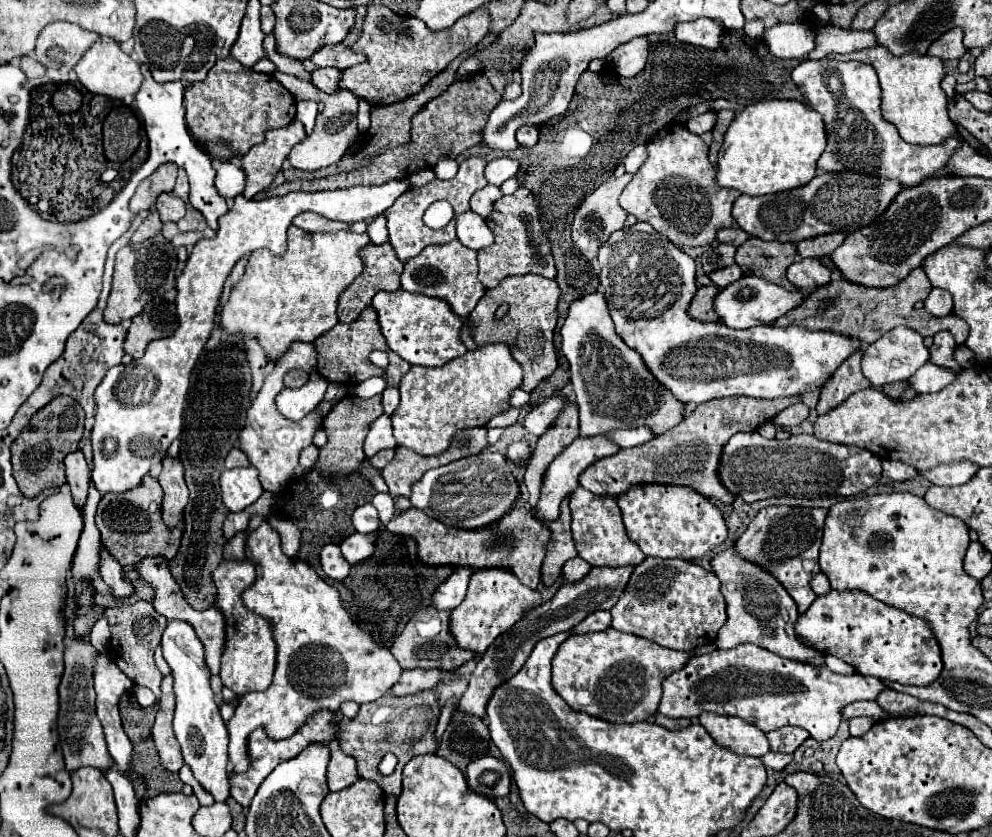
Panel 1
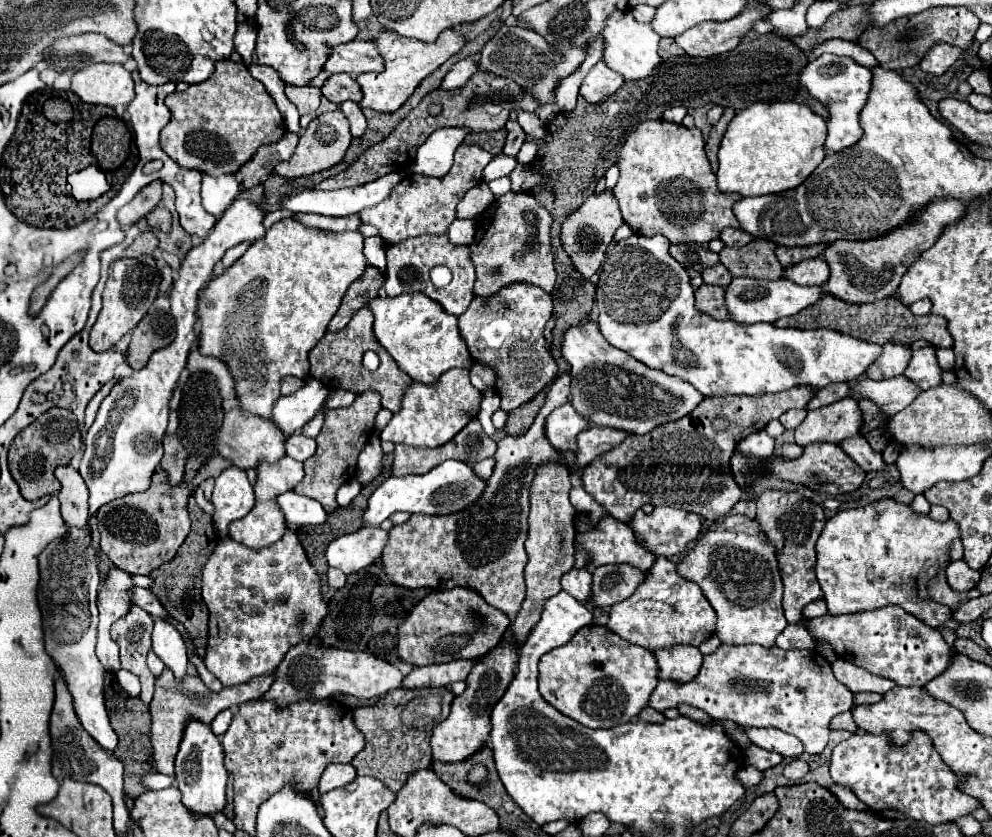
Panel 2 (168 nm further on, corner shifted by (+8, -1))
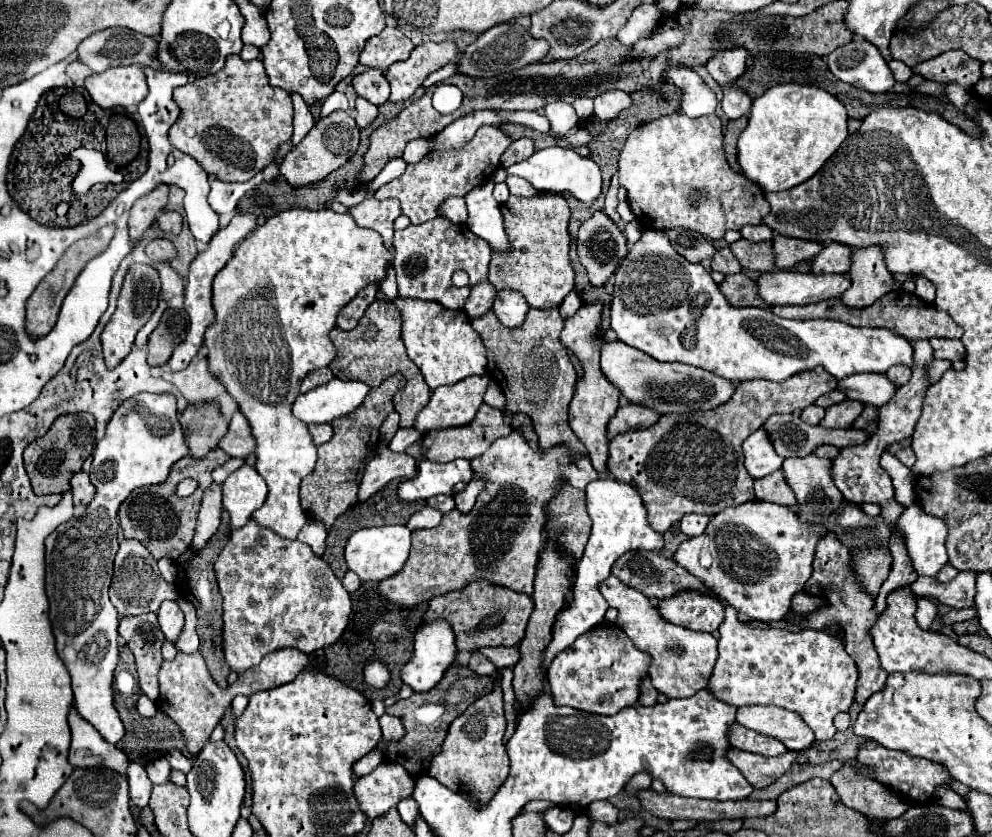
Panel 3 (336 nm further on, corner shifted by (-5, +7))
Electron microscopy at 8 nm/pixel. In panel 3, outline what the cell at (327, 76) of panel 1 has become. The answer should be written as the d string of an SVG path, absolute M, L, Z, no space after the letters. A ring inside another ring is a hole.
M367 70L353 78L353 88L357 94L365 100L369 100L375 106L381 106L389 100L389 82L385 78L383 70Z

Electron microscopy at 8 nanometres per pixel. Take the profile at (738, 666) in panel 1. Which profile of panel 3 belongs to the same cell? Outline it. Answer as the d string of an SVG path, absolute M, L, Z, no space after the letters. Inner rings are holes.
M725 606L725 618L719 626L719 658L715 664L715 672L709 680L709 690L727 704L747 706L747 704L771 704L797 712L803 716L805 724L815 732L815 740L827 742L837 730L833 718L839 712L849 710L855 696L857 668L853 658L845 652L843 642L829 636L827 632L817 630L787 630L775 626L753 626L737 618L735 608Z

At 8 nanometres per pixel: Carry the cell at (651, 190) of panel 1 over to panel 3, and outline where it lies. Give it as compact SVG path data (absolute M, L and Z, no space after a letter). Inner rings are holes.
M673 112L659 120L641 124L625 142L619 156L619 184L627 190L627 200L637 222L649 230L663 228L687 228L703 234L709 240L721 240L727 230L741 230L747 224L761 224L771 206L765 200L765 192L743 174L731 170L723 150L721 120L711 114L705 118L689 118L683 112Z

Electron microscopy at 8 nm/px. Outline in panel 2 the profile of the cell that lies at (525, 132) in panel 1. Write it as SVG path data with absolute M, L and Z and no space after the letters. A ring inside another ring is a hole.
M508 120L506 122L506 130L508 130L508 136L506 136L506 146L502 150L502 154L508 154L508 156L516 156L520 146L526 142L526 132L522 130L522 126L514 120Z

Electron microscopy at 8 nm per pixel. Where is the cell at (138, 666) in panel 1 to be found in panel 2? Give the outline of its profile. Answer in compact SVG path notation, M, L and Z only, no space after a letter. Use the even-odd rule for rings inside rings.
M134 604L130 606L128 614L118 618L110 628L112 640L118 642L120 646L122 668L140 678L140 684L142 684L140 698L146 704L150 704L152 700L154 680L156 680L146 666L146 654L152 646L150 642L152 626L154 626L154 618Z

